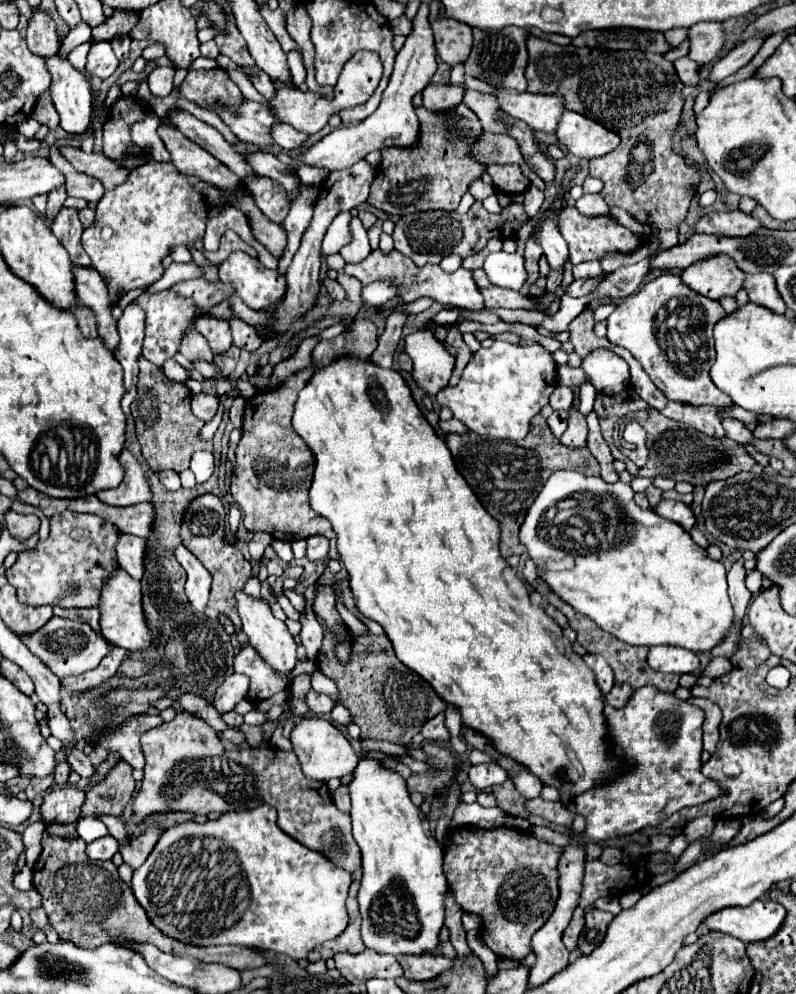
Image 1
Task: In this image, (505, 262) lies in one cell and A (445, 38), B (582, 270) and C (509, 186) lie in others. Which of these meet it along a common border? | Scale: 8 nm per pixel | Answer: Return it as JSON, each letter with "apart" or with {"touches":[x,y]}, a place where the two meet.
{"A":"apart","B":"apart","C":"apart"}

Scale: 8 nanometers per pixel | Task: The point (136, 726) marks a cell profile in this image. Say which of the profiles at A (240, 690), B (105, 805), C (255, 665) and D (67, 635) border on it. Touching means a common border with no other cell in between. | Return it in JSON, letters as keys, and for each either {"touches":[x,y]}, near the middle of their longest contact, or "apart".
{"A":"apart","B":{"touches":[127,762]},"C":"apart","D":"apart"}

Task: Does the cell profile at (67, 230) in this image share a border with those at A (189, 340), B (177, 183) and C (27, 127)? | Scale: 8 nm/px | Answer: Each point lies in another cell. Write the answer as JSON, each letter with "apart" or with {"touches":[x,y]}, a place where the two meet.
{"A":"apart","B":{"touches":[85,250]},"C":"apart"}

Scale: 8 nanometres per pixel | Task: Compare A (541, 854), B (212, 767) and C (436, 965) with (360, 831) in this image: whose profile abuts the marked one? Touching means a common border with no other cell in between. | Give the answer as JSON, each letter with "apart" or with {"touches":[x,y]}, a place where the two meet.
{"A":{"touches":[444,871]},"B":{"touches":[355,839]},"C":{"touches":[414,954]}}

